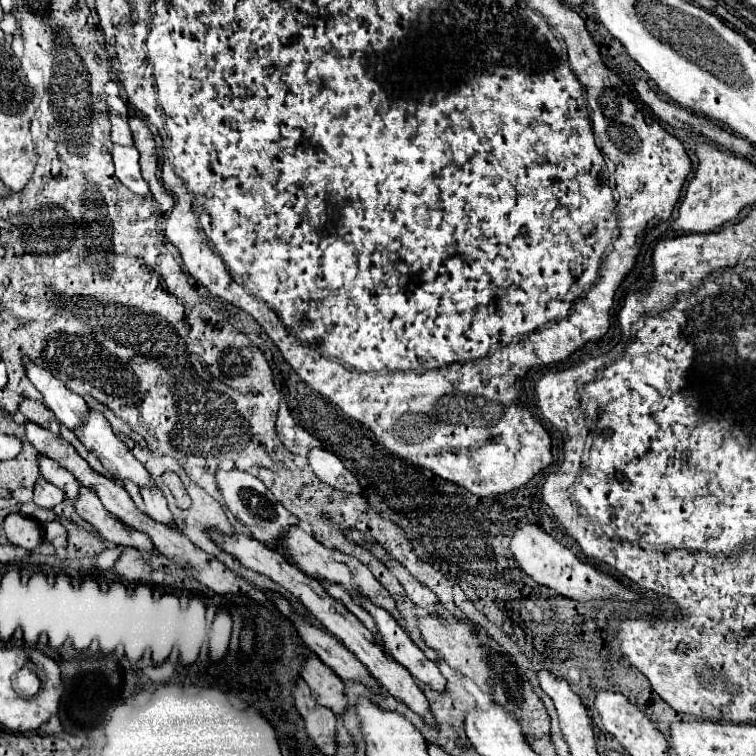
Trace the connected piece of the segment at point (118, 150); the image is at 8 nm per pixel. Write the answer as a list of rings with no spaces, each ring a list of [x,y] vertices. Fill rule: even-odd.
[[[113,146],[113,164],[115,164],[115,174],[125,184],[131,192],[135,194],[147,194],[149,186],[141,176],[139,170],[139,152],[137,148],[125,148],[125,146]]]

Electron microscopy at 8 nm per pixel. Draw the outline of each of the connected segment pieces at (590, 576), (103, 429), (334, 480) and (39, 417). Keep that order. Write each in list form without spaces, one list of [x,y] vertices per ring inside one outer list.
[[[525,524],[523,528],[515,530],[511,538],[511,554],[519,568],[531,576],[537,584],[543,584],[563,596],[575,598],[575,600],[593,600],[593,598],[619,598],[619,600],[633,600],[635,594],[627,588],[623,588],[615,578],[597,572],[593,566],[587,566],[581,562],[569,548],[555,542],[553,537],[537,524]]]
[[[91,412],[83,430],[77,430],[81,444],[103,464],[113,480],[131,480],[143,488],[157,488],[151,474],[133,458],[121,438],[117,438],[101,412]]]
[[[311,448],[307,454],[307,464],[319,476],[321,482],[325,482],[337,490],[351,492],[351,494],[361,492],[357,478],[343,466],[343,462],[335,454],[331,454],[323,448]]]
[[[23,400],[19,404],[19,412],[23,414],[25,420],[29,422],[35,422],[39,424],[41,428],[47,428],[55,434],[59,434],[59,424],[57,424],[57,418],[51,414],[51,410],[47,410],[47,406],[43,402],[37,402],[37,400]]]

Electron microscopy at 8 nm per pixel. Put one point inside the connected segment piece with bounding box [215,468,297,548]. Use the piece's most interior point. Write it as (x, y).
(247, 497)

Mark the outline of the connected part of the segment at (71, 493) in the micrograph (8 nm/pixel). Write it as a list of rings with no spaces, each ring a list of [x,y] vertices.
[[[39,456],[39,472],[47,482],[61,488],[65,492],[65,496],[75,502],[75,498],[79,496],[81,484],[71,474],[67,474],[67,470],[63,470],[55,460],[51,460],[47,456]]]

